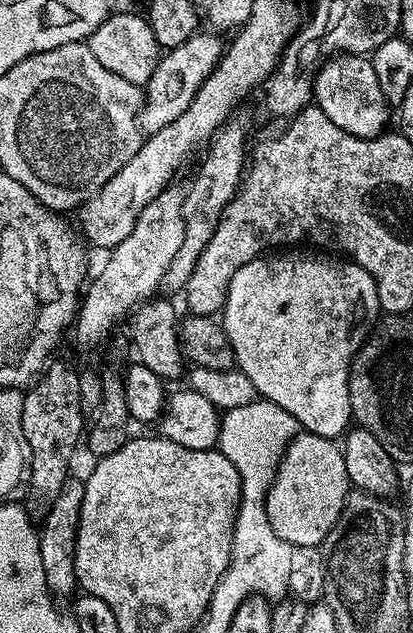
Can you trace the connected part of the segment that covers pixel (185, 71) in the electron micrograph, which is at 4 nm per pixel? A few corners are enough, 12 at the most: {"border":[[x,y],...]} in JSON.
{"border":[[202,30],[161,55],[139,116],[148,136],[186,112],[220,63]]}

